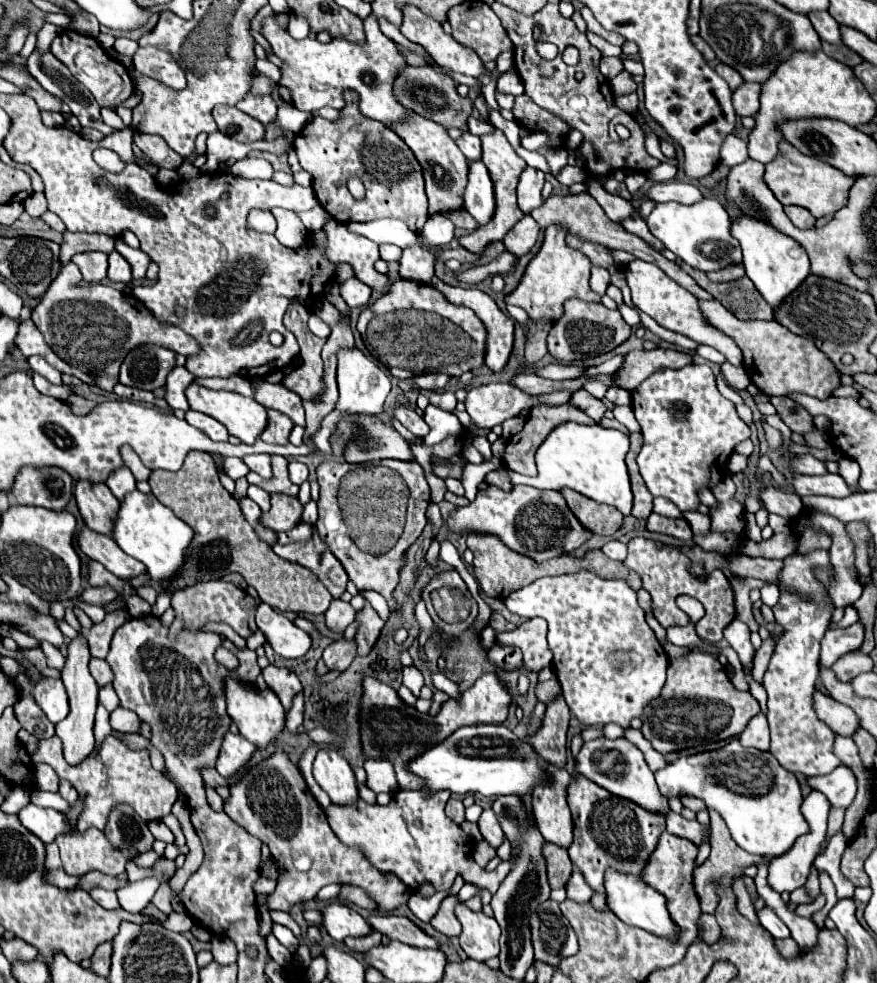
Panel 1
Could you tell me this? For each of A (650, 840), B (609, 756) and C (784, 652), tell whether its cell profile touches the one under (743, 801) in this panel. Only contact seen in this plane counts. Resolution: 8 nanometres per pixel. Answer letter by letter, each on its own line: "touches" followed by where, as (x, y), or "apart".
A: apart
B: touches (658, 787)
C: touches (780, 764)

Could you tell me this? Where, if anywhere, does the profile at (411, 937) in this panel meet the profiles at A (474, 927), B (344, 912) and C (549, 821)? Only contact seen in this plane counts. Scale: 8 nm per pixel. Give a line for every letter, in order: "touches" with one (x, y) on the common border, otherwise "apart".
A: apart
B: touches (368, 923)
C: apart

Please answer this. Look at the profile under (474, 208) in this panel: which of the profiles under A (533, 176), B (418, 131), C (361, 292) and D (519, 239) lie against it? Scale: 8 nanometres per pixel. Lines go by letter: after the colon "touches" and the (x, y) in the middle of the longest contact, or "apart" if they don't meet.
A: apart
B: touches (466, 185)
C: apart
D: apart

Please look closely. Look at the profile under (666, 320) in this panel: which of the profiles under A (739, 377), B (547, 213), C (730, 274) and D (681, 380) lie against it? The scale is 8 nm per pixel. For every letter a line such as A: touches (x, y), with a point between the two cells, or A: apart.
A: touches (734, 364)
B: touches (668, 276)
C: apart
D: apart

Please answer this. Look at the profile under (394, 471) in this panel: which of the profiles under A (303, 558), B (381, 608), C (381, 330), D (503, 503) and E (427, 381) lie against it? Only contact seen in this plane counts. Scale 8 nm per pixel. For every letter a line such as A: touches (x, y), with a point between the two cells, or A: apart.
A: touches (331, 552)
B: touches (381, 594)
C: apart
D: apart
E: apart

